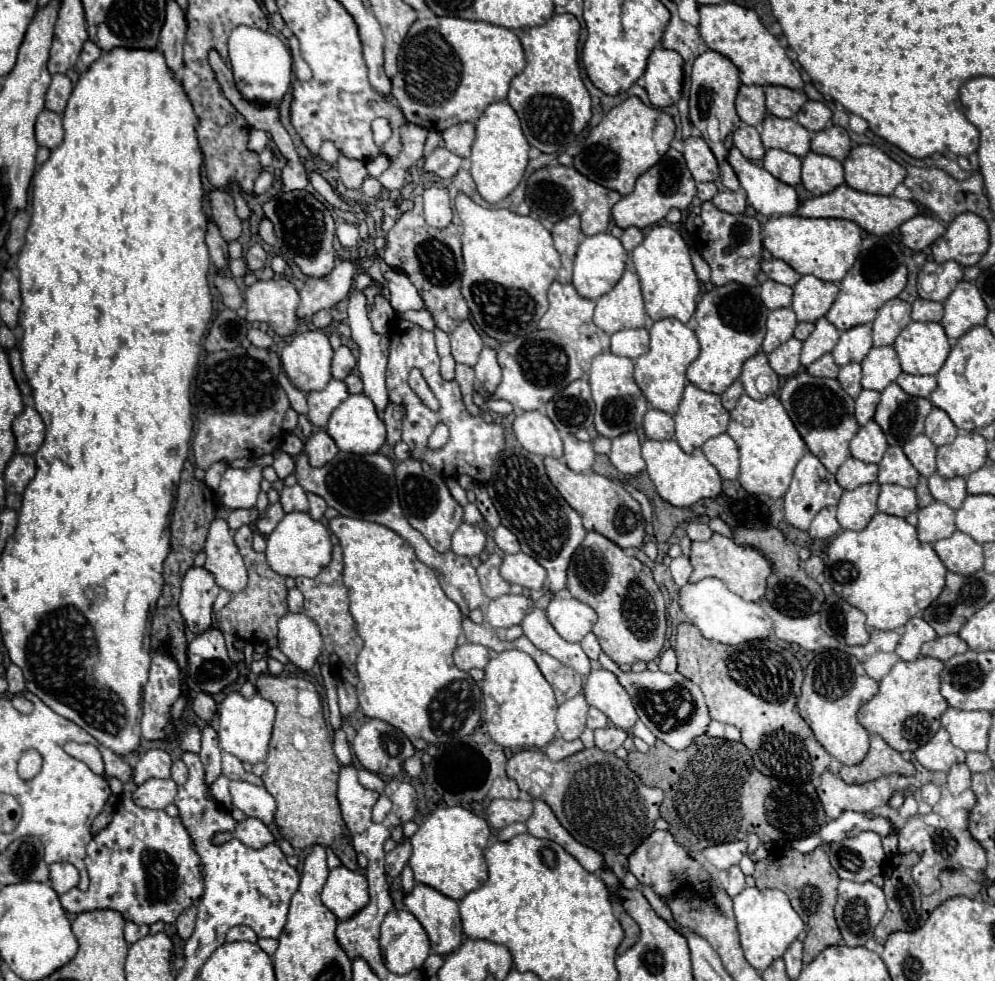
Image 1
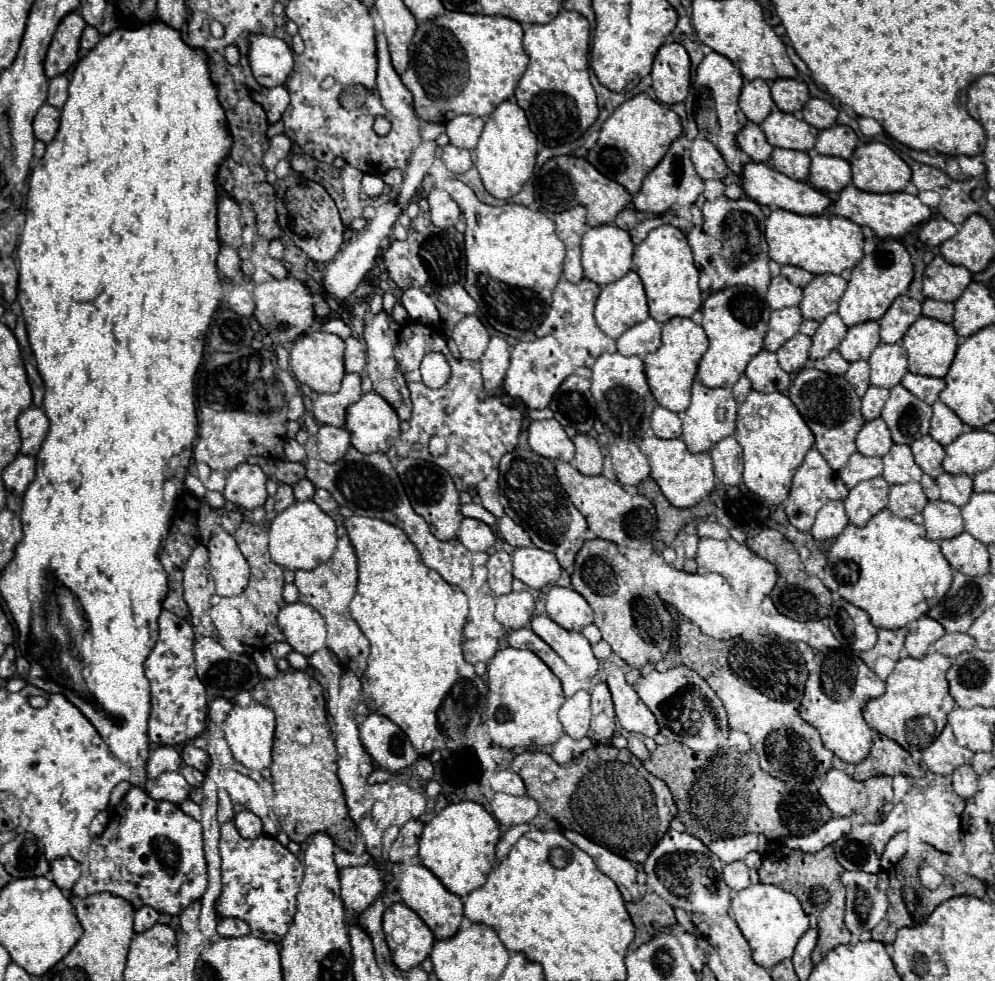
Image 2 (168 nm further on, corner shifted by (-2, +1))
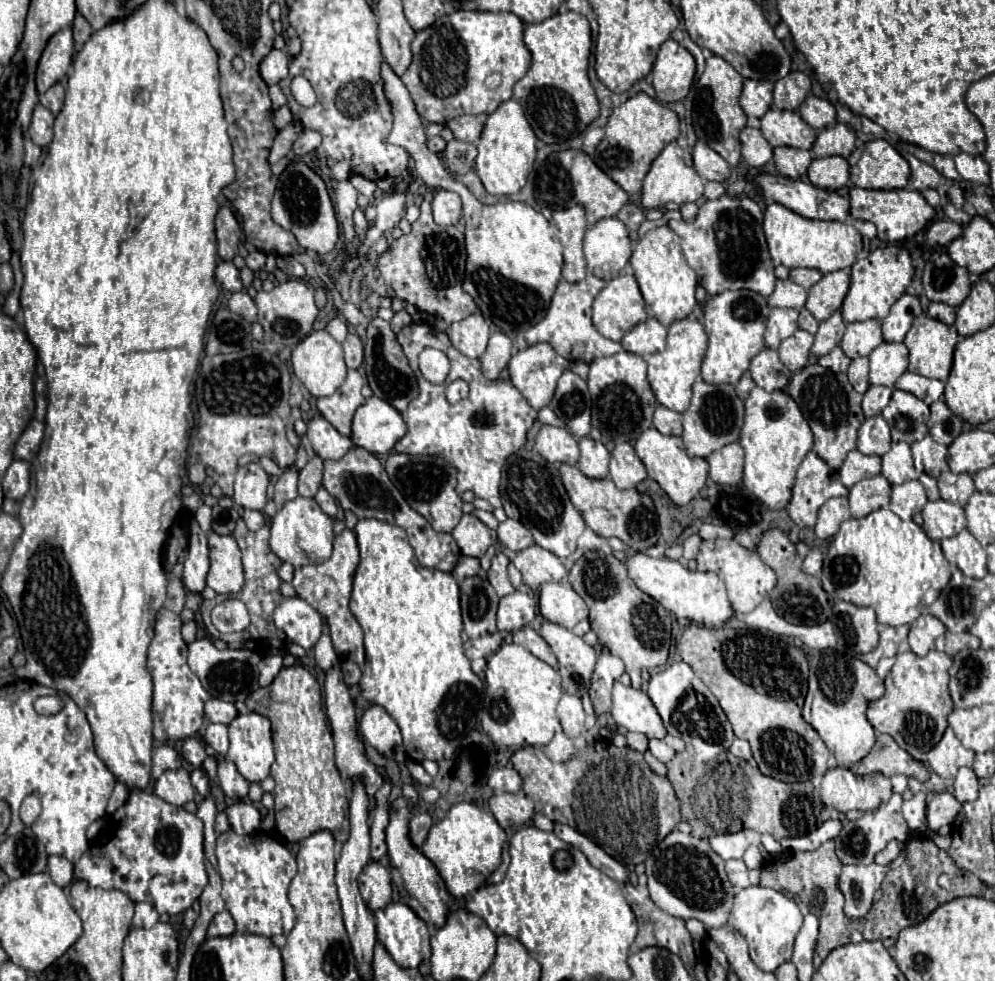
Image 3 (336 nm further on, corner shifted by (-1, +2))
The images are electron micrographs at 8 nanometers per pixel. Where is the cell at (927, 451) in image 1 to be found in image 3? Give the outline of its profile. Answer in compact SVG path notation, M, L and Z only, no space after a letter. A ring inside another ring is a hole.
M926 436L920 442L914 442L912 448L920 448L920 456L922 456L922 464L924 464L926 474L940 476L948 468L948 464L946 464L948 448L944 444L934 442L930 436Z

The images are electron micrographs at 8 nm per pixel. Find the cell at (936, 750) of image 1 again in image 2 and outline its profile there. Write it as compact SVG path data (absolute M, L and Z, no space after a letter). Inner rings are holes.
M945 725L945 729L927 749L923 749L923 761L927 769L939 775L951 775L955 767L971 763L971 757L973 753L955 741L955 735L949 725Z

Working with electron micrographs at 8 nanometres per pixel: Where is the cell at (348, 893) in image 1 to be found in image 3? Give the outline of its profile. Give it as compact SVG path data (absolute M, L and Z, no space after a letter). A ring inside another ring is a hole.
M368 862L360 874L360 892L370 910L384 908L392 900L392 878L380 862Z

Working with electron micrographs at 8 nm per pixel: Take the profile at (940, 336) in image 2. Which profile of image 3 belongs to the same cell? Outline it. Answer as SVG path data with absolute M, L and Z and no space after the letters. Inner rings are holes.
M920 314L904 340L910 350L908 370L946 382L958 340L960 336L954 326L946 326L928 314Z

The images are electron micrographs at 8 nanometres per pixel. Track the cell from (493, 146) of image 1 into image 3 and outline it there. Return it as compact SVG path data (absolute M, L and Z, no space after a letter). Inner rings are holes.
M516 100L502 102L486 120L482 138L478 142L478 156L476 156L476 172L492 196L510 196L522 190L526 178L536 160L538 138L528 124L522 106Z

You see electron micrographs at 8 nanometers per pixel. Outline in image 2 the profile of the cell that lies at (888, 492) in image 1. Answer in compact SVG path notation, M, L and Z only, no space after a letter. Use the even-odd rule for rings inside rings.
M915 481L889 487L889 509L897 517L911 517L917 511L923 511L925 505L927 505L927 497L921 485Z

